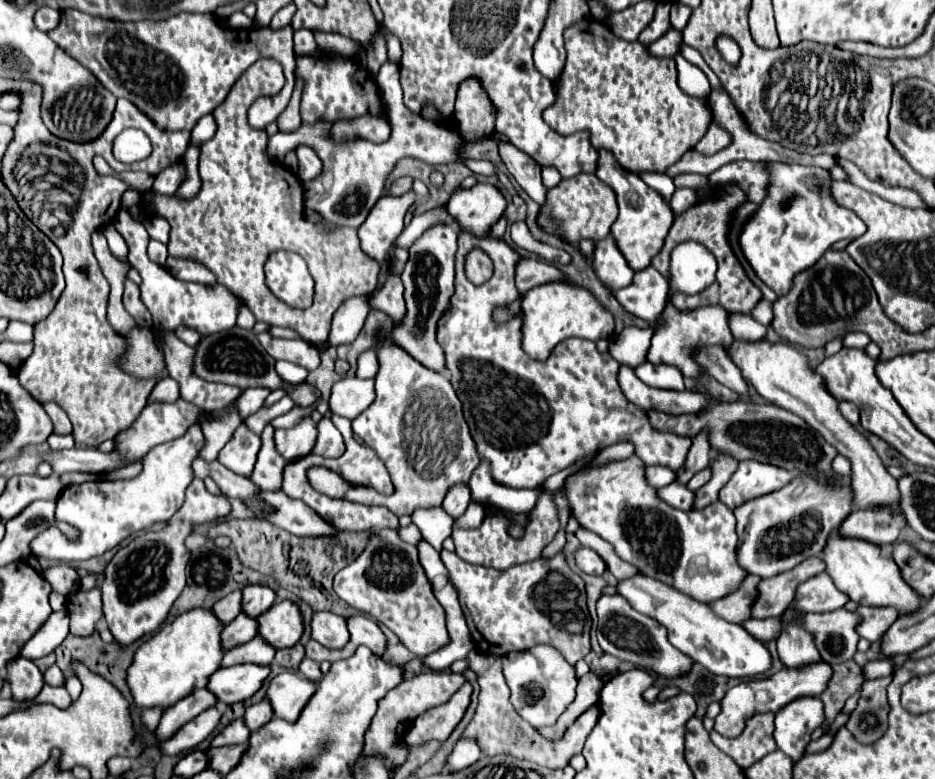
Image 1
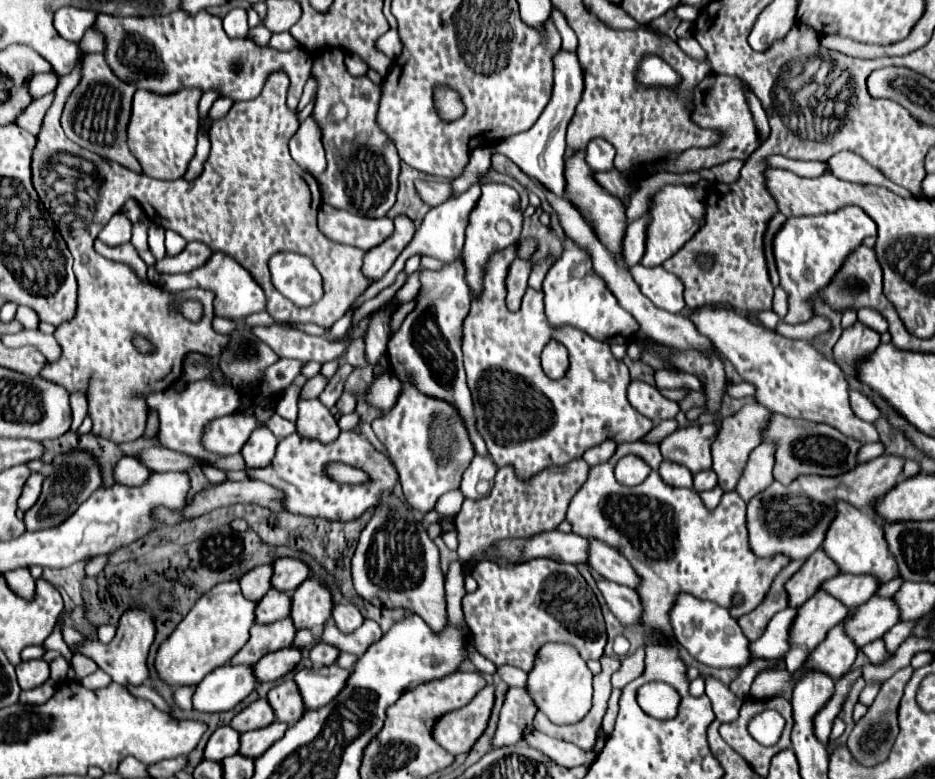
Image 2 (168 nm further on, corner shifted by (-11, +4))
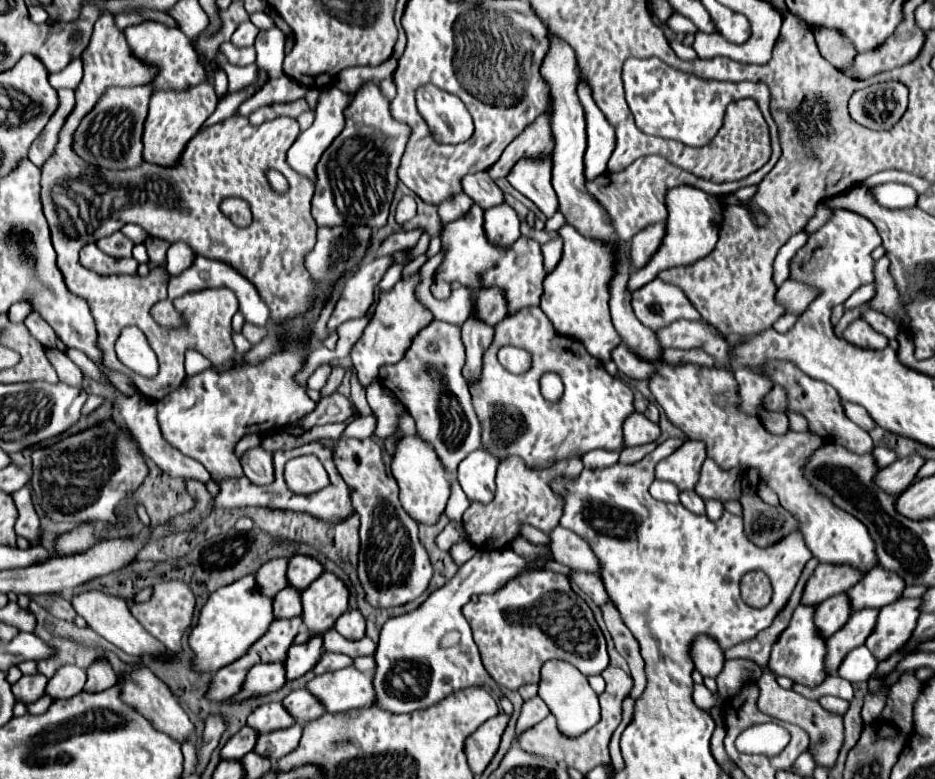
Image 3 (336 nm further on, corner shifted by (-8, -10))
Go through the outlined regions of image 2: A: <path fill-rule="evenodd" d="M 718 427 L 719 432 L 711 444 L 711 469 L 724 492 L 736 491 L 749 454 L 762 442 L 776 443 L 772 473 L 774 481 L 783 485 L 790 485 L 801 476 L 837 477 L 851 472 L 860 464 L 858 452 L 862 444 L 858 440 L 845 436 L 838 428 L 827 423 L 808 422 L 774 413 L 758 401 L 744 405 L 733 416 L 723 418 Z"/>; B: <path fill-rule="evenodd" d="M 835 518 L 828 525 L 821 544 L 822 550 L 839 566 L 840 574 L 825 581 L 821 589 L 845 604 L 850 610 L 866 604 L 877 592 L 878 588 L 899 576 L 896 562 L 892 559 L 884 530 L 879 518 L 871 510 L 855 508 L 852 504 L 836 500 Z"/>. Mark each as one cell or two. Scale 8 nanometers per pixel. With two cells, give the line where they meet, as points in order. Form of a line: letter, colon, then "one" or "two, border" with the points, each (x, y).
A: two, border (774, 413), (765, 428), (762, 437), (763, 441)
B: two, border (840, 573), (870, 573), (881, 584)

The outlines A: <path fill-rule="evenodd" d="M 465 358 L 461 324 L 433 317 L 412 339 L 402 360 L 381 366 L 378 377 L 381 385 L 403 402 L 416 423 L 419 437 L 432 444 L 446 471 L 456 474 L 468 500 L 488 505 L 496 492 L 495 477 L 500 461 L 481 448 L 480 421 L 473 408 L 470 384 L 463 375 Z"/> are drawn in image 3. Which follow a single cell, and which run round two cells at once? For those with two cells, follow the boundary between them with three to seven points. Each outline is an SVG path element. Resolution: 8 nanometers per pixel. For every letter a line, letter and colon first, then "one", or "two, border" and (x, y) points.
A: two, border (480, 448), (472, 451), (457, 466), (456, 473)

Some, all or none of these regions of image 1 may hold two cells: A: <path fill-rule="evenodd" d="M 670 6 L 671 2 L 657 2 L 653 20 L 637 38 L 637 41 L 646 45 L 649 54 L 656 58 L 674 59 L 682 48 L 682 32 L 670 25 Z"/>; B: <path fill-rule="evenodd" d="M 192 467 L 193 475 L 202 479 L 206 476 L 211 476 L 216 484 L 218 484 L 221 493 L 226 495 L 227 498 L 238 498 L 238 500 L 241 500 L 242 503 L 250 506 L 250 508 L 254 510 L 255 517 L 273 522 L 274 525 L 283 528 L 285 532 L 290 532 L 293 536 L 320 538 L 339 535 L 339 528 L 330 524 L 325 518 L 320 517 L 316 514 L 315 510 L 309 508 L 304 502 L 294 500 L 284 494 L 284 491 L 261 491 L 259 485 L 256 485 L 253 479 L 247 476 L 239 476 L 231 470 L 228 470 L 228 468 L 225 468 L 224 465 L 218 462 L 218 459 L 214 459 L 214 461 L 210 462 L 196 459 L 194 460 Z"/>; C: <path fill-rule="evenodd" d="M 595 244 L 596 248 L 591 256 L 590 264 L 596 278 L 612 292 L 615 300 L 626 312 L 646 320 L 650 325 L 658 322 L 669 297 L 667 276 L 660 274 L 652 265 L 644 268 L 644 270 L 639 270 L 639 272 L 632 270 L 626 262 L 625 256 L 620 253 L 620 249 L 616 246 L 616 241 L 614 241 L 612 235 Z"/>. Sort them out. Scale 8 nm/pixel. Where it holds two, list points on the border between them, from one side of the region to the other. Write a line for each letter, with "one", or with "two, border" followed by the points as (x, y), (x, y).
A: two, border (672, 28), (659, 37), (646, 45)
B: two, border (263, 491), (261, 496), (275, 510), (270, 514), (254, 511)
C: two, border (635, 272), (630, 283), (612, 292)

